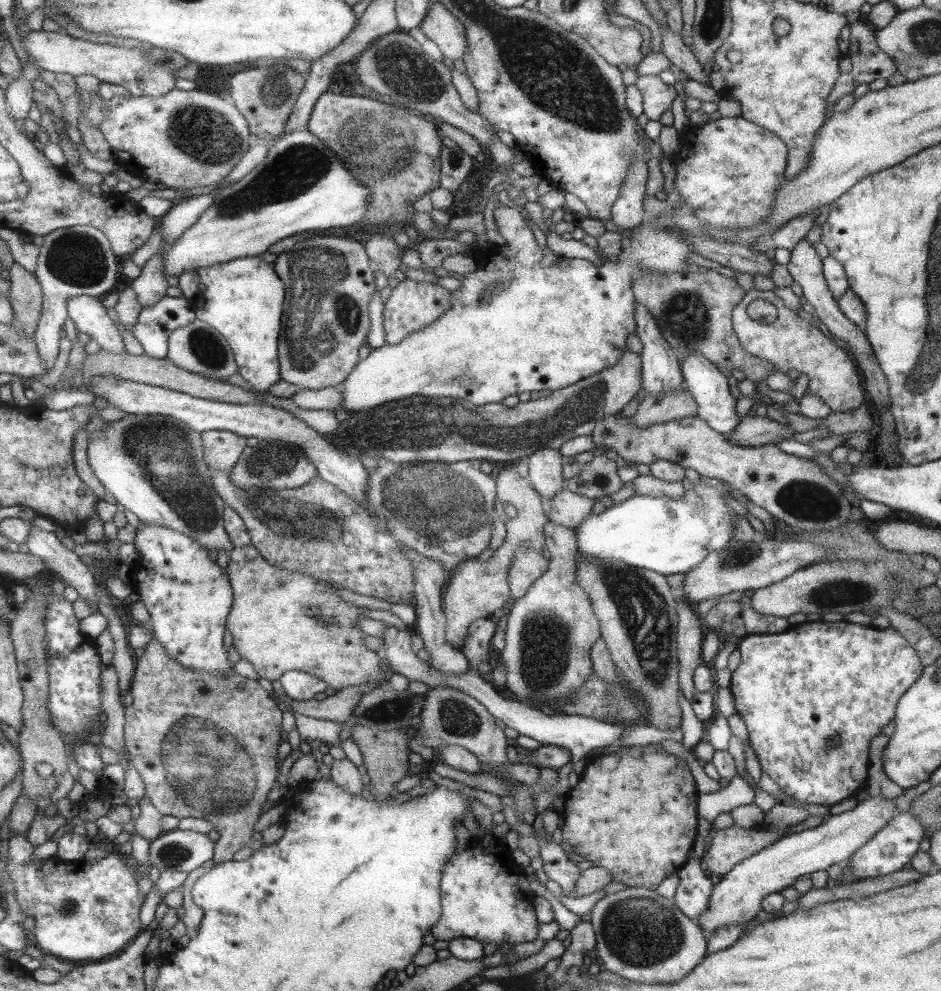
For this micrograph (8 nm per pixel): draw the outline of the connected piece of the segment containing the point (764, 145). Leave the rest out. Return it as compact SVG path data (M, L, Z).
M726 116L719 117L716 120L708 120L702 126L689 125L687 128L679 134L679 148L675 152L675 157L671 159L671 162L675 164L675 178L673 178L673 187L677 189L679 198L681 201L687 203L687 207L693 211L693 215L697 217L699 223L707 225L713 229L721 229L721 231L735 231L735 229L743 229L745 227L753 227L753 225L759 225L761 221L767 219L767 215L771 213L773 209L773 195L775 191L781 187L781 183L784 180L784 171L786 167L787 147L786 144L771 131L766 128L761 128L758 124L753 124L748 120L745 120L741 116Z

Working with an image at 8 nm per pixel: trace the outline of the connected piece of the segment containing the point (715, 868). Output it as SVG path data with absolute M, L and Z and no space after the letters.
M735 824L726 829L713 830L707 852L698 858L700 869L710 872L712 878L720 877L727 874L734 864L763 850L785 834L783 830L763 832Z

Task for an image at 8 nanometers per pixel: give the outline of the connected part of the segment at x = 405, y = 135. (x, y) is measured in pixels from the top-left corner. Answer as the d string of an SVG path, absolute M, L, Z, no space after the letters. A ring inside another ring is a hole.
M325 91L315 101L305 129L343 160L344 167L355 174L353 178L367 188L369 197L363 220L375 228L391 219L404 228L413 218L411 204L439 187L443 140L435 133L435 123L406 108L387 106L363 96L343 96ZM361 174L365 174L367 180L361 180Z

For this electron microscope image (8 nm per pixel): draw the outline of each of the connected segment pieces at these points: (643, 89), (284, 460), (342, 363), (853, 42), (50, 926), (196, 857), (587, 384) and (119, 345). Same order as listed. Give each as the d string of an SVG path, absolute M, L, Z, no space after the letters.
M657 75L639 76L635 86L642 94L642 113L648 120L659 120L663 111L670 110L671 102L679 95L678 86L665 85Z
M258 439L255 446L244 445L239 460L227 473L229 482L241 490L251 487L275 488L277 490L297 488L317 475L313 463L307 461L307 456L304 455L301 448L290 444L290 442L273 439Z
M315 236L309 240L301 240L295 242L289 251L279 254L273 262L273 267L284 284L285 293L277 341L280 380L298 389L309 390L339 385L359 362L357 348L365 346L365 337L369 330L367 303L370 294L375 290L374 267L366 256L362 241L337 236Z
M863 19L847 24L850 30L847 56L851 69L840 73L826 98L826 106L834 105L842 96L852 94L858 83L889 78L896 72L895 63L879 50L875 29Z
M14 833L8 841L10 842L8 856L10 861L5 866L5 871L14 884L21 908L27 916L35 917L37 926L33 934L38 948L43 953L55 954L59 958L75 960L75 962L99 961L100 958L125 948L125 944L133 941L144 929L137 916L145 897L137 889L136 881L139 874L130 864L127 864L121 853L116 851L93 864L85 863L84 860L64 861L57 854L48 859L27 863L36 846L25 834Z
M170 830L148 842L147 860L158 872L188 873L212 858L214 842L207 834L191 830Z
M626 350L609 368L597 371L597 374L578 380L575 384L551 391L549 396L540 396L535 400L519 401L512 408L502 403L472 405L467 400L455 398L435 398L423 395L409 396L380 404L367 411L351 412L348 419L339 421L333 433L326 435L335 448L347 451L359 460L364 456L376 460L383 458L393 464L413 464L422 462L457 463L460 461L517 461L528 457L540 448L557 449L563 442L574 436L589 435L594 422L603 415L619 413L631 398L635 397L641 386L640 355Z
M86 294L68 296L66 311L77 331L96 340L101 349L118 355L125 351L117 326L107 316L101 298Z

